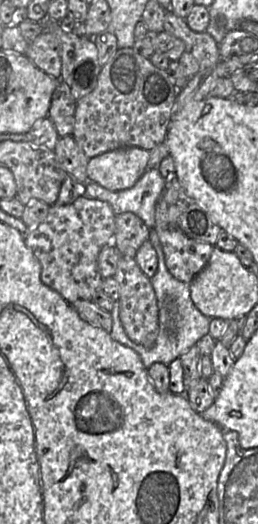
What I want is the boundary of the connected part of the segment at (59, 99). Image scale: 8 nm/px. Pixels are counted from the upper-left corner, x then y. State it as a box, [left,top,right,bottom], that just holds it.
[48,79,77,137]

